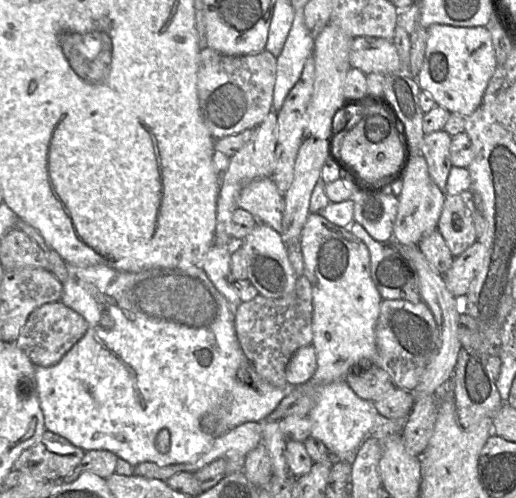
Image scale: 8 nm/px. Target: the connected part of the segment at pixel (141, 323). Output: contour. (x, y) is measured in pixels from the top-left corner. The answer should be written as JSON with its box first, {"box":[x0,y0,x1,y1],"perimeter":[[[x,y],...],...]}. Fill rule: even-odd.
{"box":[35,264,297,467],"perimeter":[[[66,264],[66,268],[68,275],[62,283],[63,292],[60,302],[80,314],[87,322],[88,329],[58,363],[50,367],[35,367],[35,379],[45,429],[67,439],[74,446],[84,451],[110,451],[133,467],[143,462],[153,462],[162,467],[193,463],[211,449],[216,437],[243,423],[265,421],[279,403],[297,387],[289,384],[285,387],[273,386],[256,372],[245,356],[236,335],[235,308],[231,307],[215,288],[201,266],[191,266],[186,269],[150,269],[137,273],[118,271],[105,265],[78,267]],[[205,415],[212,415],[217,422],[210,431],[201,427],[201,419]],[[162,429],[168,429],[170,433],[169,448],[164,453],[156,448],[156,438]]]}

